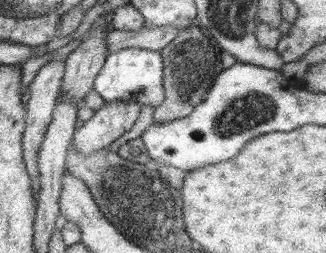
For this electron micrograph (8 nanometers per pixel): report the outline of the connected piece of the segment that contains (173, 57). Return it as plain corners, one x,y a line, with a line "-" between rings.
197,23
179,31
165,48
160,50
164,60
163,90
165,100
154,110
154,122
161,124
189,116
205,97
214,78
222,71
222,57
213,39

